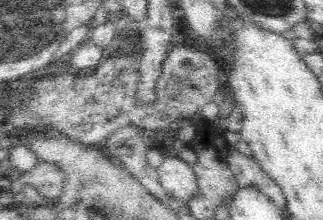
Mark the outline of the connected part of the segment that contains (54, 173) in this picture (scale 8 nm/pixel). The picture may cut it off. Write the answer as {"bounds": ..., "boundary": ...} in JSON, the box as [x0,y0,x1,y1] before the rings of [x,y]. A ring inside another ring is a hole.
{"bounds":[20,161,64,200],"boundary":[[[40,161],[30,172],[24,173],[20,180],[36,188],[38,194],[47,200],[56,200],[63,191],[64,173],[55,164]]]}

